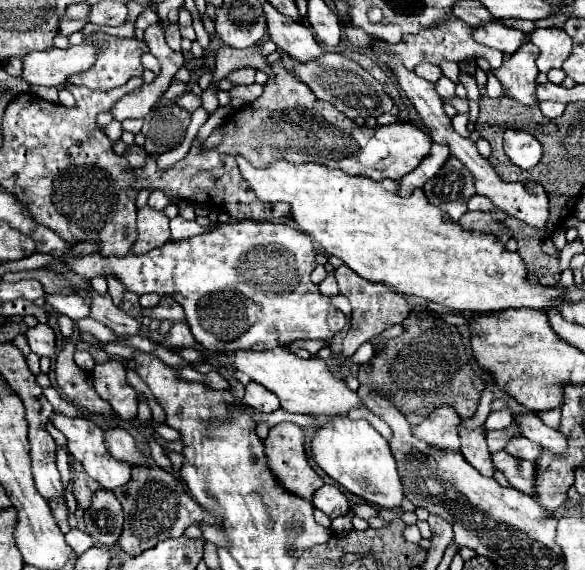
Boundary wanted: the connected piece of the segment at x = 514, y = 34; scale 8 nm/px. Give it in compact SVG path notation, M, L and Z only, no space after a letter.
M489 20L473 28L473 38L485 46L493 46L505 54L513 54L527 38L521 30L505 26L503 20Z

